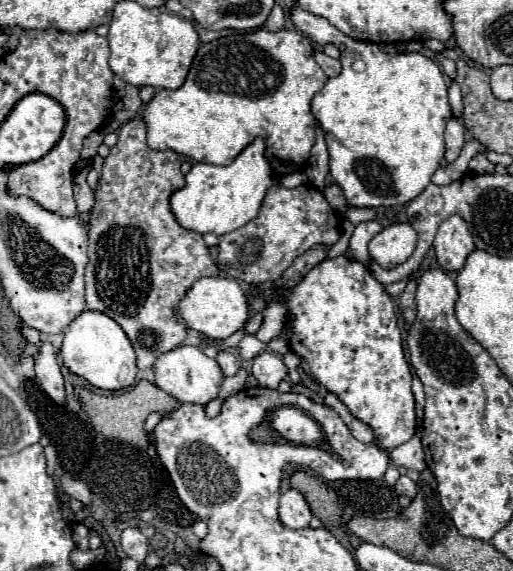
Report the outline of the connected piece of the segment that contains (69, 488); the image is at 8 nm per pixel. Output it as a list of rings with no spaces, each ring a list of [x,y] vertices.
[[[64,475],[64,477],[60,479],[60,485],[62,485],[62,489],[64,489],[70,497],[78,499],[78,501],[84,503],[86,507],[92,505],[92,493],[90,493],[90,489],[88,489],[82,481],[76,481],[76,479]]]

